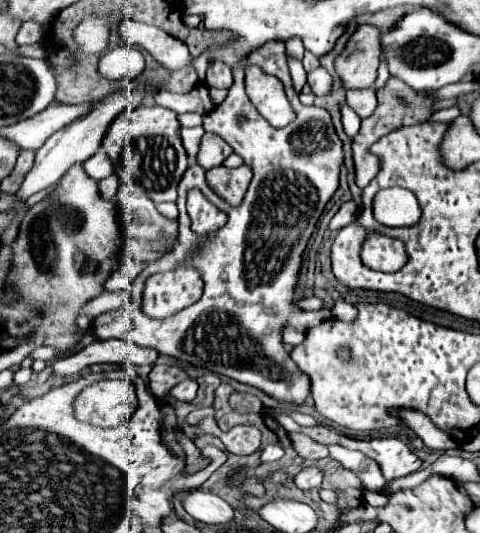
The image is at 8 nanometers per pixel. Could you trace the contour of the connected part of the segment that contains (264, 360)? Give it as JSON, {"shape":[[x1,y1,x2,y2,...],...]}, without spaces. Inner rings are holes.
{"shape":[[266,42,266,46,258,46,258,50,252,50,246,56,246,62,242,62,242,66,232,68,232,76,234,76,234,84,232,84,226,100,222,104,214,106,208,114,204,114,202,124,206,124,208,132,214,132,220,138,224,138,232,146,232,150,236,154,240,154,248,166,254,168,254,178,250,182,250,188,246,192,244,202,236,208,228,206,224,200,220,200,208,188,205,180,206,170,198,166,197,163,189,166,186,174,182,176,180,184,178,184,178,200,176,200,178,210,180,210,180,218,178,218,178,222,180,222,180,240,176,242,176,246,170,254,166,254,164,258,148,264,144,268,144,272,140,272,136,276,136,280,130,286,130,304,124,304,118,310,100,314,92,322,92,330,94,330,96,338,100,336,102,340,110,340,110,338,130,340,138,346,154,348,160,354,168,354,168,356,174,356,174,358,184,360,188,364,208,368,210,372,228,376,228,378,238,380,242,384,256,386,256,388,264,390,266,394,270,394,278,400,300,404,310,396,310,382,308,382,308,378,290,378,286,366,294,366,294,364,290,360,290,354,284,350,282,330,286,326,292,326,298,332,306,332,306,330,310,330,310,326,316,326,318,322,324,322,324,318,330,318,328,310,326,312,306,312,306,310,302,310,298,306,300,298,296,294,296,288,298,288,300,270,302,270,302,262,304,262,304,250,308,246,308,240,312,238,312,232,316,228,316,222,318,222,324,206,330,202,330,198,340,188,340,168,344,166,342,140,338,138,338,134,332,126,330,114,324,108,302,106,298,102,298,94,292,92,284,42],[248,66,258,66,260,70,264,70,266,74,276,76,284,84,286,96,291,105,294,106,294,112,296,112,296,120,292,124,288,124,286,128,272,128,256,112,256,108,252,106,252,102,248,100,248,96,244,92,244,70],[238,116,244,116,248,122,236,124],[192,188,200,188,202,194,206,194,206,198,210,198,210,202,214,202,214,206,218,206,222,212,226,212,228,222,226,222,226,226,222,226,218,232,212,234,210,242,206,244,206,254,192,260,192,268,196,268,202,274,202,282,204,282,202,298,194,306,188,306,186,310,180,310,178,314,172,314,170,318,160,318,160,320,150,318,142,310,142,294,144,294,146,280,154,274,170,272,170,270,176,270,176,266,182,266,178,258,186,256,190,252,190,248,194,246,196,236,200,236,190,228,190,216,186,212,186,194]]}

